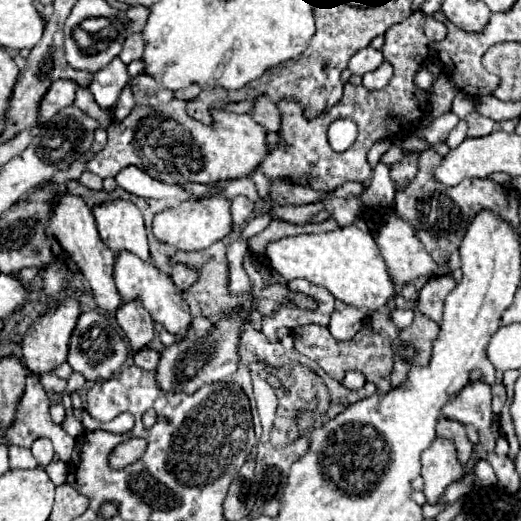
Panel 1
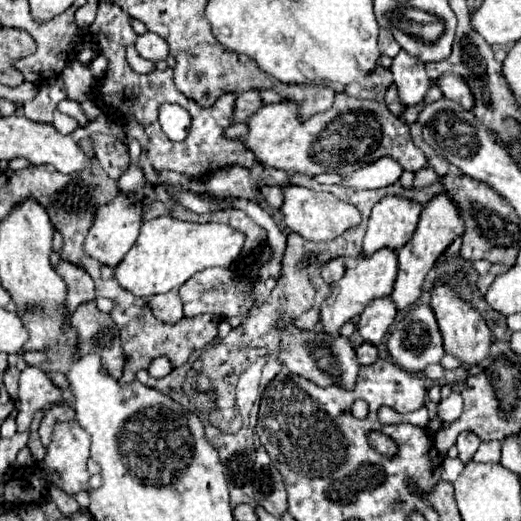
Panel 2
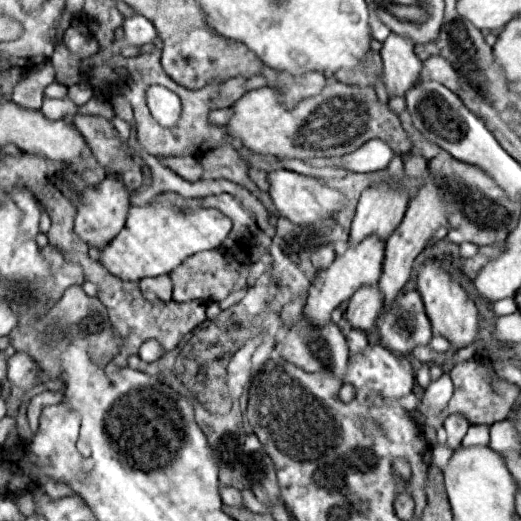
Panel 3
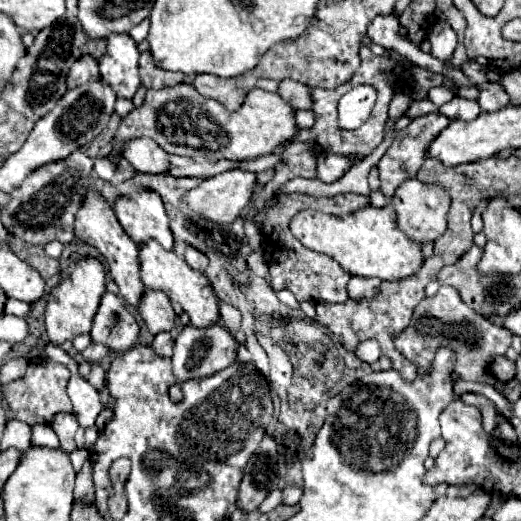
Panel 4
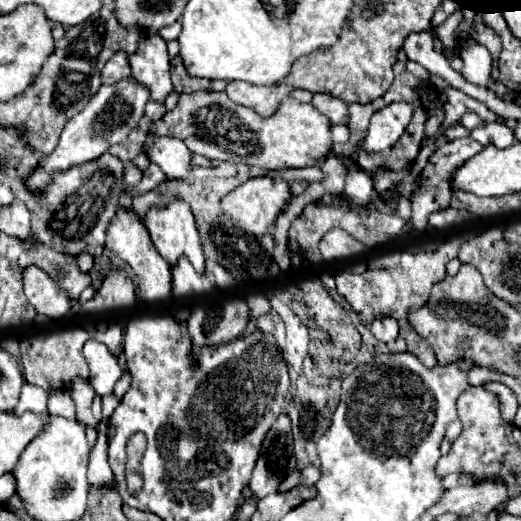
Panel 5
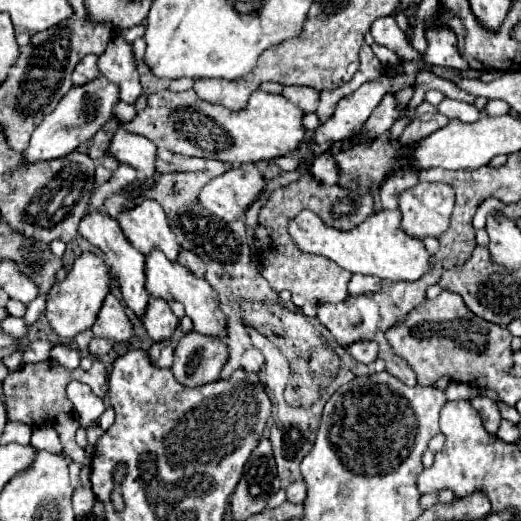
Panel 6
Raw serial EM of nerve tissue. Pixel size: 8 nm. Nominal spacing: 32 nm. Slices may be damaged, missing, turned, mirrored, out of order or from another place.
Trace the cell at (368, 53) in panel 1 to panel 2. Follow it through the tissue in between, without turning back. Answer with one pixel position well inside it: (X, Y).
(151, 47)

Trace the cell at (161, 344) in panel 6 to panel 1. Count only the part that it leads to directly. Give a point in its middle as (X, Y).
(146, 358)

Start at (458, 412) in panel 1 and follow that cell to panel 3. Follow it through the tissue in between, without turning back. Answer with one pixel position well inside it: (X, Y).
(22, 374)

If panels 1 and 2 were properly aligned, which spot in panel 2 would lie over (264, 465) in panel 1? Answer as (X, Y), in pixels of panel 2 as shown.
(245, 453)

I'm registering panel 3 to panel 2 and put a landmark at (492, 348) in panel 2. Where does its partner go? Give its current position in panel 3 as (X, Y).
(481, 332)

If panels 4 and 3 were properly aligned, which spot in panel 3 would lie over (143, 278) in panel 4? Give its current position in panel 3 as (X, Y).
(377, 278)

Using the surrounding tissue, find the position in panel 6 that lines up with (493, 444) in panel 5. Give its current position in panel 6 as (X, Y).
(476, 457)

